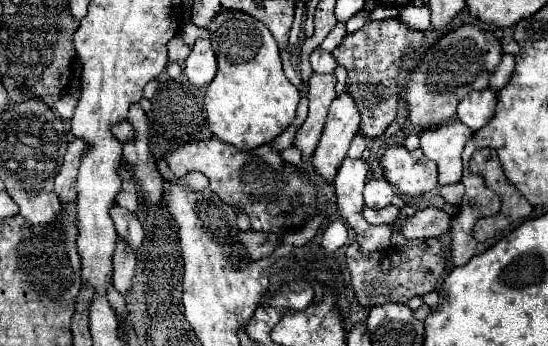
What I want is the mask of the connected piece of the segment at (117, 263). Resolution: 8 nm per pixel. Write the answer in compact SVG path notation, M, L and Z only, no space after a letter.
M117 237L113 251L113 285L119 293L127 293L135 275L135 251L125 245L125 239Z

